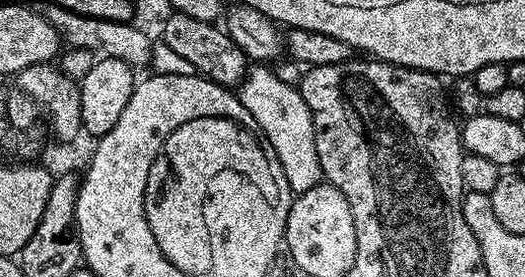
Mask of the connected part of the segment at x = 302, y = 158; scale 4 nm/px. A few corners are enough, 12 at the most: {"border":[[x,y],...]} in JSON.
{"border":[[268,66],[239,98],[271,141],[295,193],[322,182],[315,125],[300,90]]}

